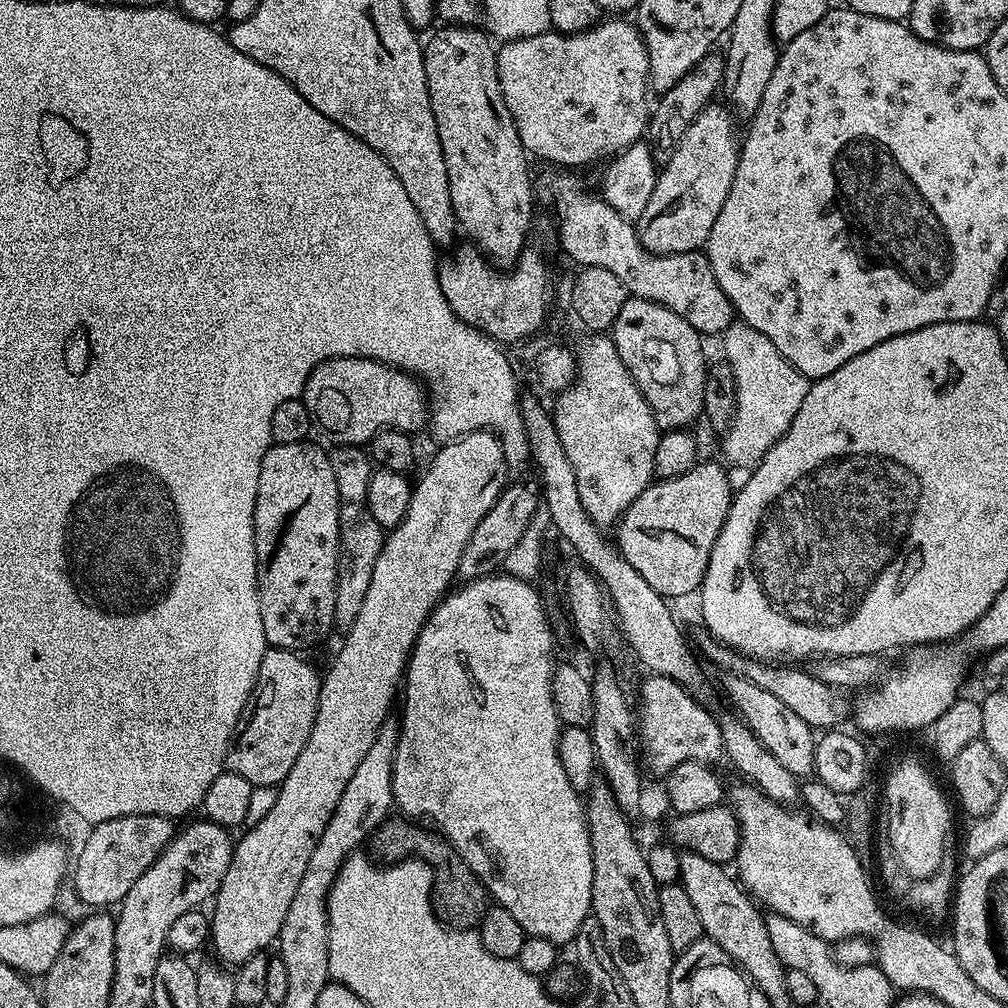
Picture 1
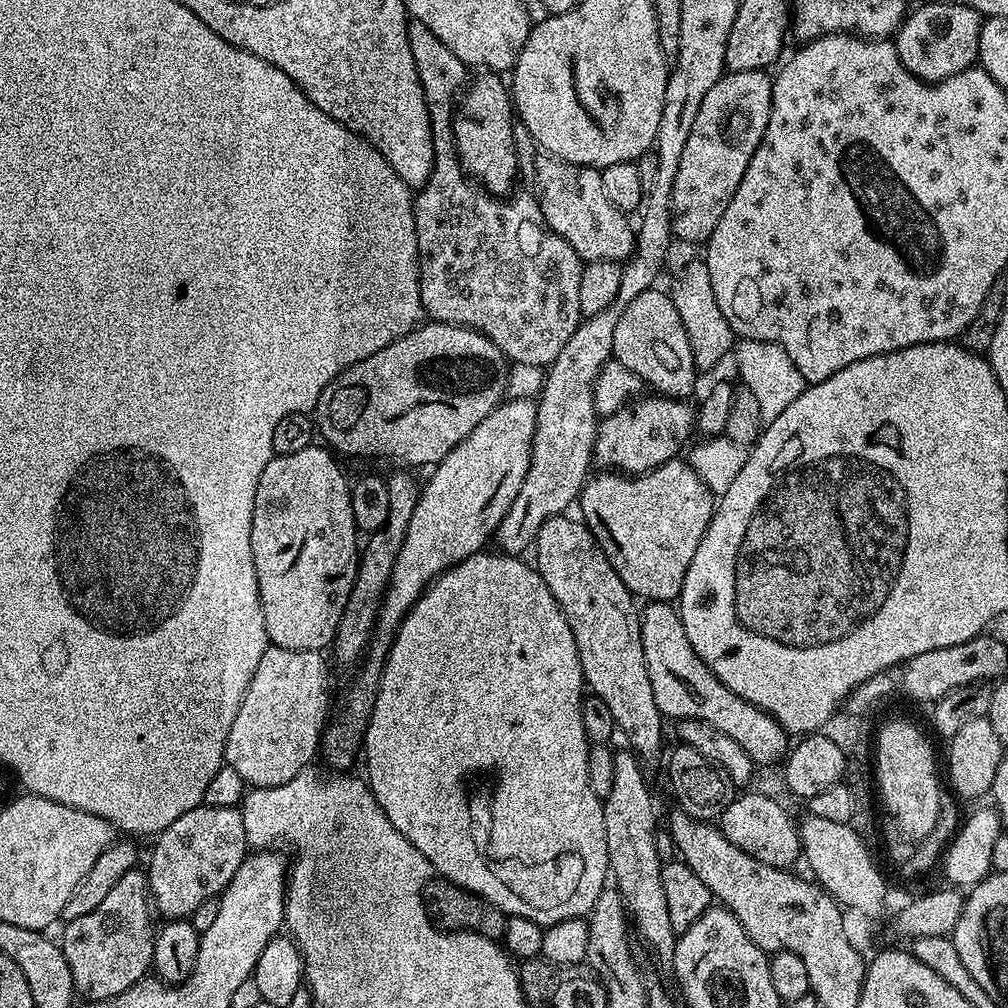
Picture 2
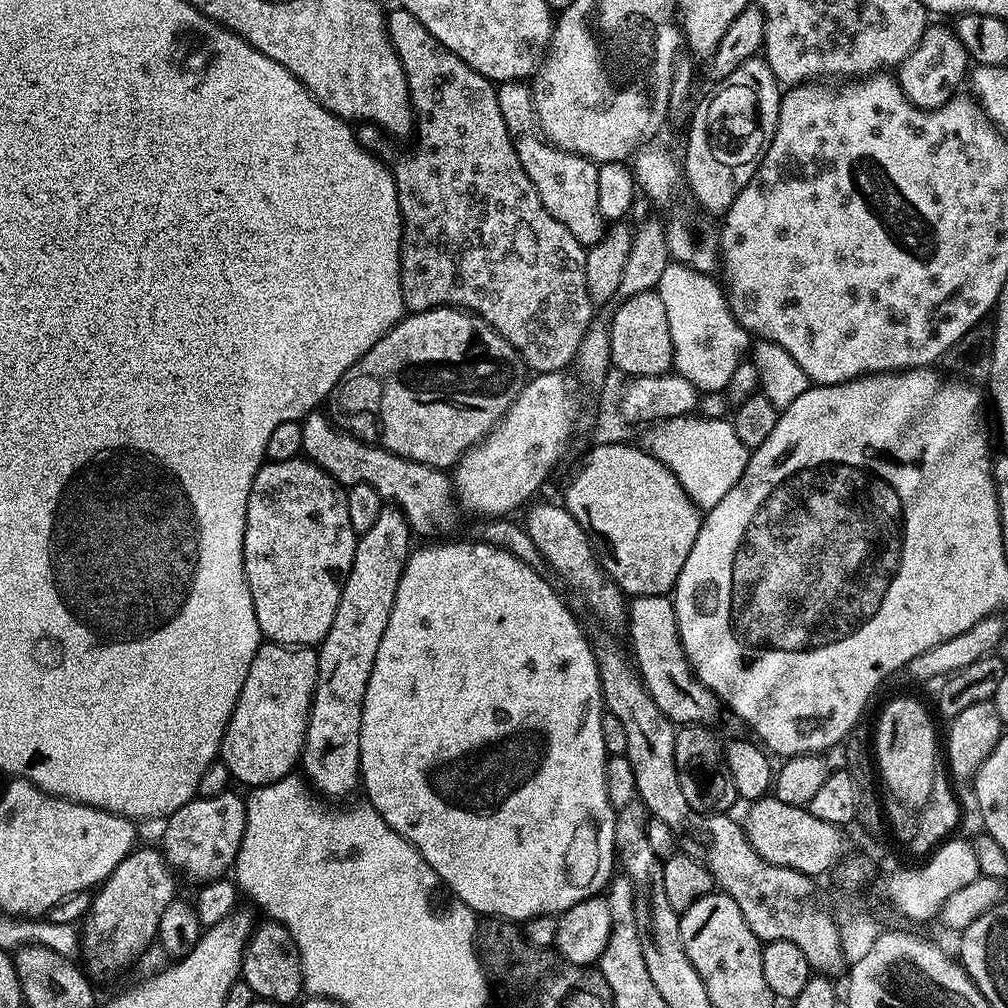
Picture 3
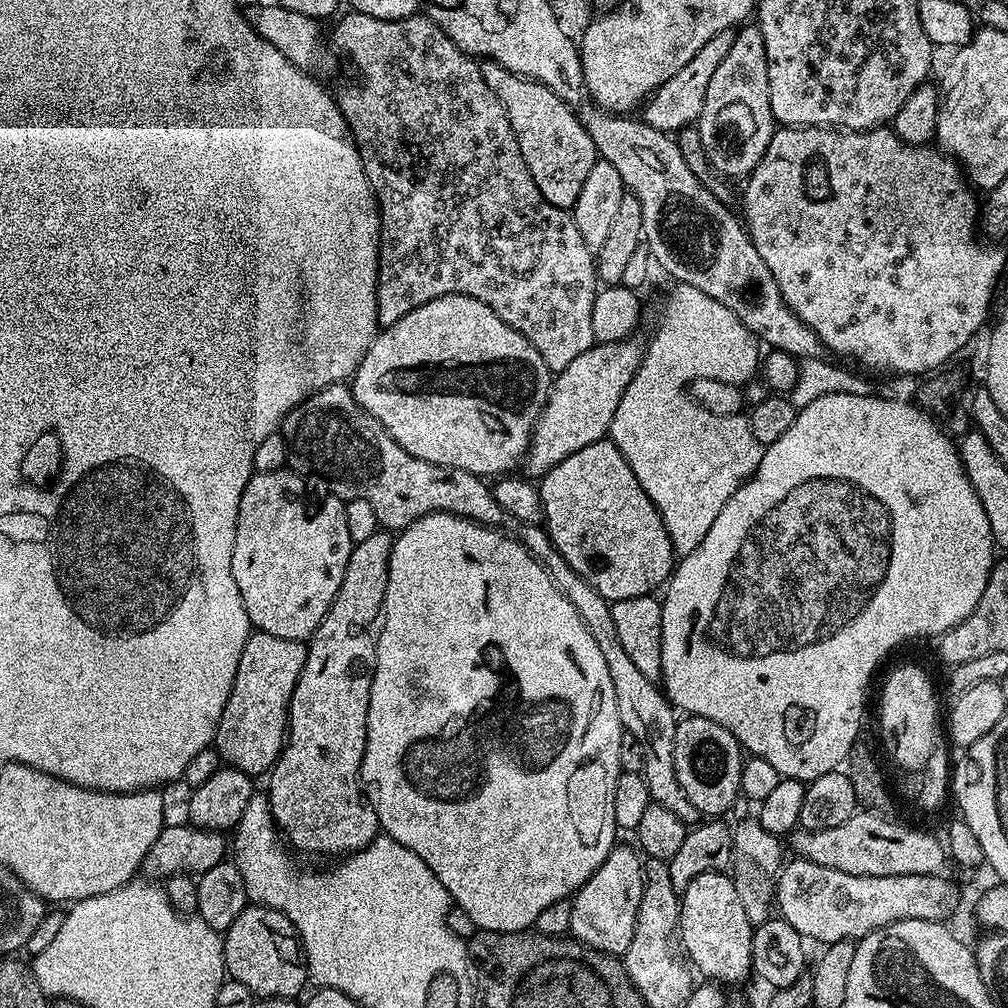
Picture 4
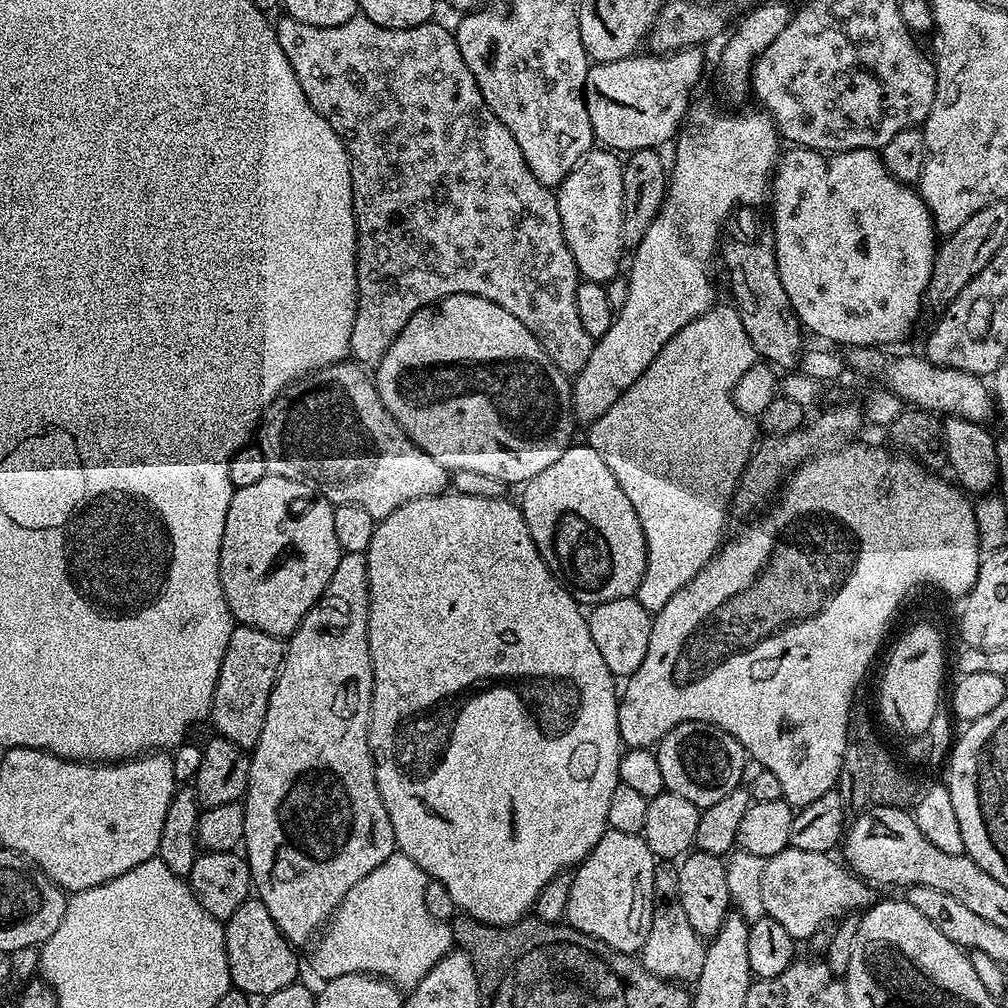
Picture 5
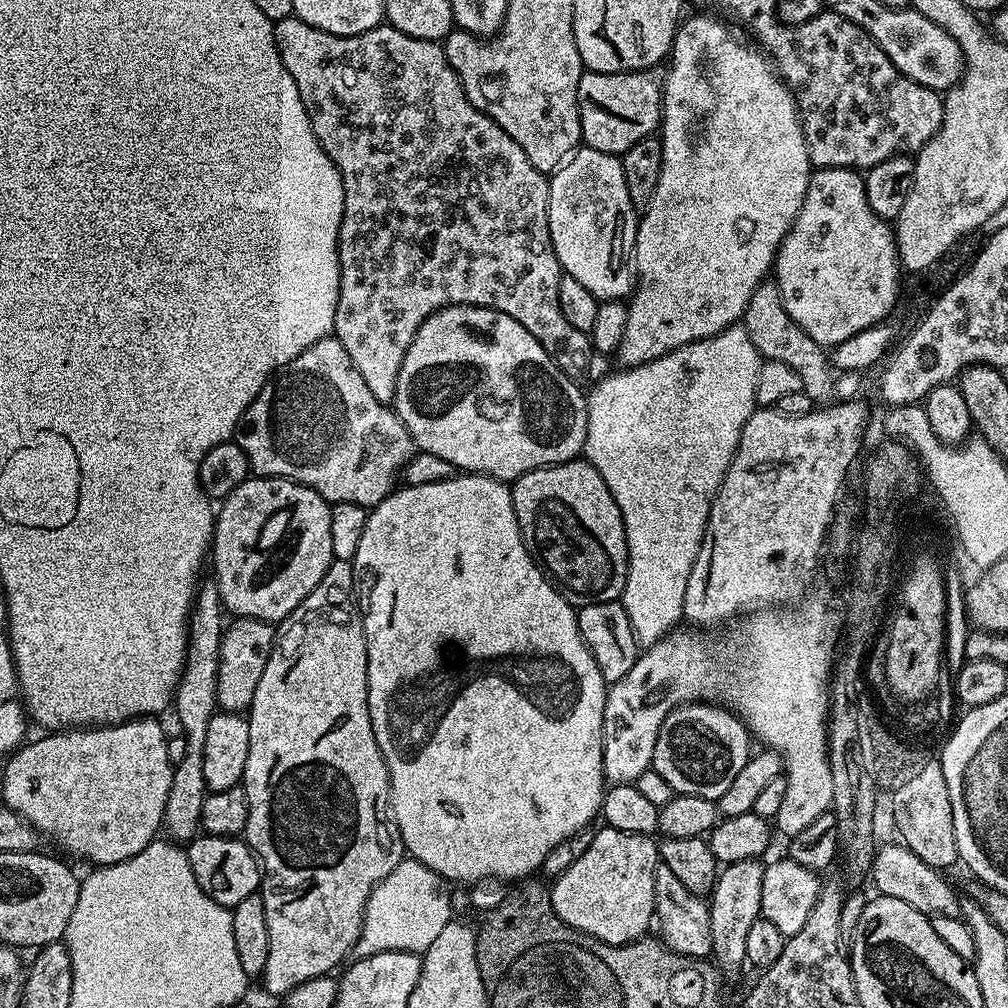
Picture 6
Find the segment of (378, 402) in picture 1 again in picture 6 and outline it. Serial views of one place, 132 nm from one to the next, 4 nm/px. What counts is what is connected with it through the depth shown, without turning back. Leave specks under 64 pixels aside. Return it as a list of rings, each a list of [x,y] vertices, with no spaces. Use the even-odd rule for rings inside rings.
[[[455,304],[430,314],[430,318],[422,322],[418,334],[414,334],[406,350],[406,358],[402,358],[402,366],[398,372],[394,411],[401,422],[408,427],[413,445],[419,451],[434,454],[453,464],[457,470],[463,470],[468,474],[492,476],[496,480],[515,482],[518,477],[524,476],[527,472],[533,472],[535,468],[550,468],[553,464],[565,464],[566,461],[575,460],[583,453],[588,421],[588,397],[585,389],[580,389],[576,384],[579,383],[565,374],[553,362],[550,354],[546,354],[538,338],[534,338],[534,334],[530,334],[530,330],[522,326],[522,322],[510,318],[510,314],[502,314],[493,308],[483,308],[473,304]]]

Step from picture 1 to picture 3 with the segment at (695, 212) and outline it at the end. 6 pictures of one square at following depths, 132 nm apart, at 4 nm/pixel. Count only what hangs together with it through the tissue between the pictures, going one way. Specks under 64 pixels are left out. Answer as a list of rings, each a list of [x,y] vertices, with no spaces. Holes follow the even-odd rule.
[[[759,55],[742,62],[734,74],[719,81],[715,88],[713,96],[695,105],[686,129],[688,145],[682,155],[682,167],[688,189],[700,207],[709,214],[723,214],[754,178],[774,138],[782,88],[767,59]]]

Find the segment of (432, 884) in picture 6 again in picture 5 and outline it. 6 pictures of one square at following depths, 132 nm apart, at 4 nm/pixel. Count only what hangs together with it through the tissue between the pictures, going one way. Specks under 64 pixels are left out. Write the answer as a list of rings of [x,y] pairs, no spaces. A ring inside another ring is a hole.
[[[393,854],[382,862],[382,866],[370,870],[370,874],[366,874],[366,878],[362,878],[362,882],[358,882],[358,886],[354,886],[346,898],[342,898],[335,916],[311,949],[312,968],[321,976],[321,981],[342,978],[342,974],[366,972],[369,976],[390,980],[404,990],[415,988],[424,975],[454,948],[451,927],[447,923],[439,924],[424,905],[424,891],[428,884],[429,877],[403,854]]]

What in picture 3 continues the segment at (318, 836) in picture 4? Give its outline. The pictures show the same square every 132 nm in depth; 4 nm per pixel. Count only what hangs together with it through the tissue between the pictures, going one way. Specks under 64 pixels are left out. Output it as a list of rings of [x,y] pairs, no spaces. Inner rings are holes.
[[[385,506],[382,514],[378,514],[378,519],[374,522],[371,530],[359,533],[354,550],[354,562],[350,566],[350,574],[342,586],[342,598],[338,602],[338,610],[334,614],[334,622],[326,634],[326,638],[318,646],[318,678],[316,679],[316,689],[312,695],[312,709],[308,712],[308,729],[304,735],[304,751],[302,753],[302,768],[304,764],[303,775],[307,783],[313,789],[315,787],[324,796],[348,796],[352,791],[357,791],[358,781],[360,780],[360,727],[362,726],[362,706],[366,698],[366,686],[370,682],[370,674],[374,670],[374,658],[378,658],[378,642],[382,642],[382,634],[386,634],[386,622],[390,622],[390,610],[394,606],[394,598],[398,594],[398,582],[404,573],[404,567],[410,555],[410,549],[413,547],[414,533],[404,513],[395,506]]]

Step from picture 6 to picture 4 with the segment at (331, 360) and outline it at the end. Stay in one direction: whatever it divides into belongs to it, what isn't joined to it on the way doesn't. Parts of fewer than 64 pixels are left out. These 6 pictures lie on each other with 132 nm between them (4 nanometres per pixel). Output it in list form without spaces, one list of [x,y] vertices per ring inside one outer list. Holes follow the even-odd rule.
[[[347,383],[331,384],[321,392],[307,396],[297,408],[288,412],[282,425],[282,435],[288,446],[287,467],[291,471],[297,476],[313,476],[321,480],[331,495],[345,502],[370,502],[378,522],[385,529],[403,530],[418,518],[435,512],[448,512],[451,516],[461,516],[497,530],[503,529],[503,524],[507,522],[507,535],[517,540],[547,570],[554,586],[570,602],[570,606],[578,610],[578,618],[582,618],[594,642],[598,642],[598,650],[602,650],[602,658],[606,658],[606,667],[610,669],[610,682],[614,682],[621,729],[640,743],[644,755],[642,775],[650,790],[652,803],[666,806],[666,810],[672,810],[685,825],[697,823],[697,810],[690,798],[686,798],[674,770],[677,713],[663,691],[650,678],[646,678],[646,674],[642,674],[622,650],[618,630],[614,630],[612,604],[602,598],[590,582],[583,580],[562,558],[562,554],[558,554],[547,528],[540,524],[524,524],[518,518],[509,516],[502,506],[498,506],[491,487],[481,477],[466,470],[431,464],[402,450],[402,446],[390,438],[388,431],[376,419],[357,406]]]

